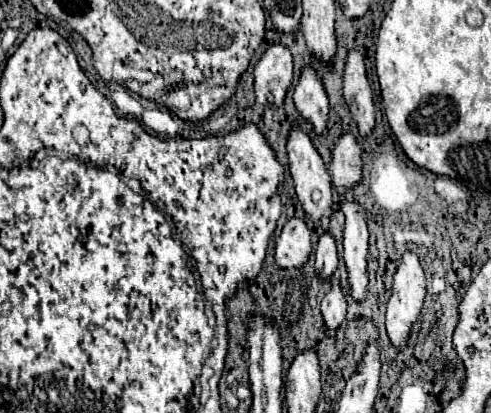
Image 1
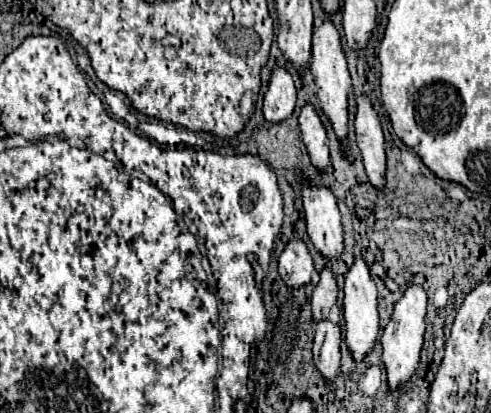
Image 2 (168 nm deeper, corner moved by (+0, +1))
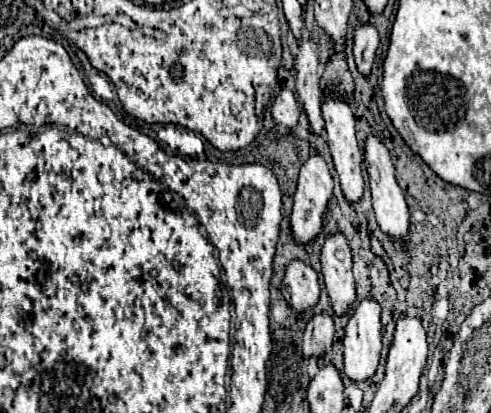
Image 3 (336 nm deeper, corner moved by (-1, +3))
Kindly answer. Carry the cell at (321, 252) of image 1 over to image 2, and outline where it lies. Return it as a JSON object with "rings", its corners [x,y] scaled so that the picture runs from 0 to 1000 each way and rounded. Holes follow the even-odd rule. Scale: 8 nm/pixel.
{"rings":[[[660,644],[652,654],[652,678],[648,678],[640,712],[635,712],[635,755],[640,755],[644,780],[668,770],[672,746],[684,736],[684,712],[688,712],[684,668],[668,644]]]}

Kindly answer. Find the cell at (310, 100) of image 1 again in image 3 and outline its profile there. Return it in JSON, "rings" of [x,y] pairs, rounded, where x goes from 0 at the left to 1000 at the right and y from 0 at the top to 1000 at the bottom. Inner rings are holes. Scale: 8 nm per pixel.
{"rings":[[[633,373],[633,383],[617,397],[617,407],[609,416],[605,460],[601,460],[601,475],[597,475],[593,562],[597,562],[597,581],[605,591],[625,596],[658,562],[658,542],[662,542],[662,523],[666,523],[666,499],[670,499],[674,470],[678,470],[678,431],[670,421],[666,397],[650,373]]]}

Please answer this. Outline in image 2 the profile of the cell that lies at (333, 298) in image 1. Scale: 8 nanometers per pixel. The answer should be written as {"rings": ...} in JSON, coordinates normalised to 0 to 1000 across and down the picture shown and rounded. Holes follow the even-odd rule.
{"rings":[[[676,775],[644,780],[640,809],[640,877],[664,920],[680,920],[692,901],[692,785]]]}

